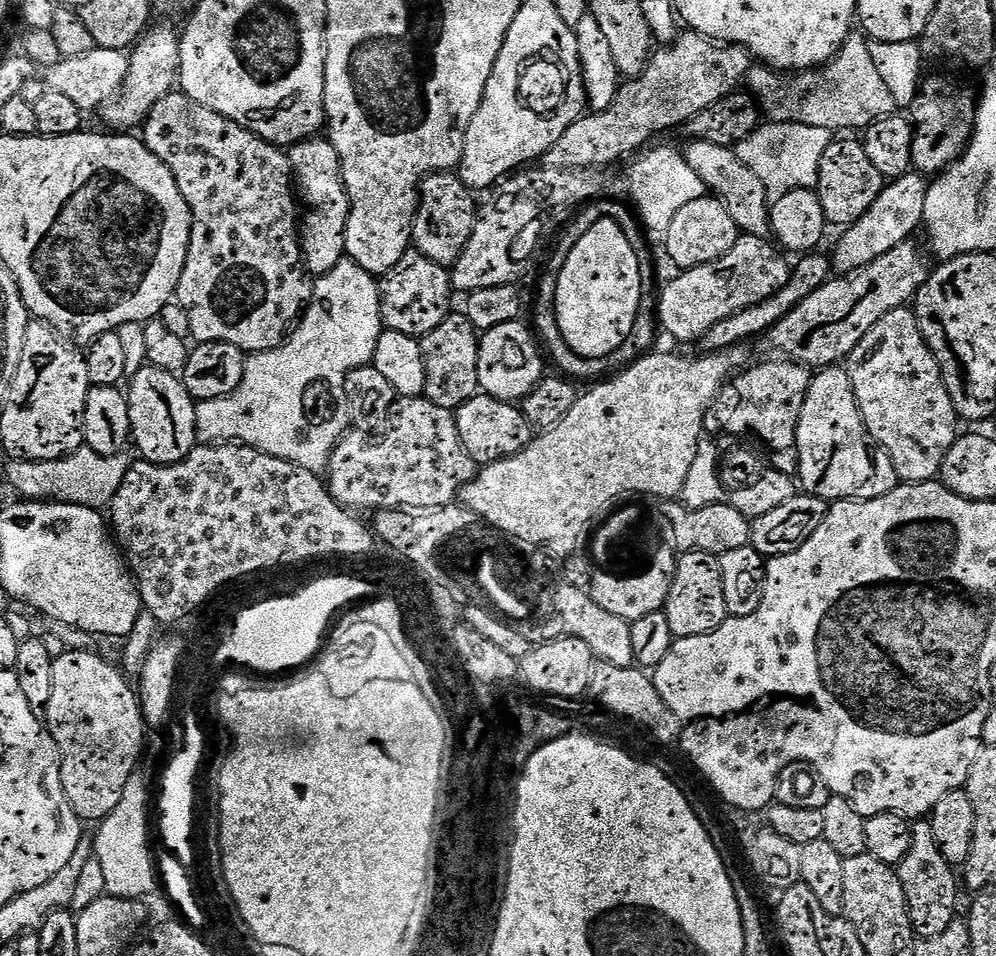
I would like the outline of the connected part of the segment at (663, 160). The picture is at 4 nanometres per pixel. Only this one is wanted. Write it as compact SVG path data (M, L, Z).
M656 148L653 152L647 152L645 151L639 157L641 160L633 166L632 173L628 176L628 188L632 191L632 200L636 203L635 211L641 225L649 233L664 234L667 233L670 222L674 222L678 210L683 210L689 202L705 195L706 189L702 178L698 178L694 170L690 170L679 151L675 152L672 148Z

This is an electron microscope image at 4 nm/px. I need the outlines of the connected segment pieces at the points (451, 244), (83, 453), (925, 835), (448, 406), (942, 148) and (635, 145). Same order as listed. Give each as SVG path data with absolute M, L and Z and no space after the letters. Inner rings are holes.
M455 171L434 172L420 184L420 206L416 210L416 225L412 227L412 244L415 251L426 254L430 262L445 266L456 263L476 225L478 203L473 189L460 181Z
M87 446L79 448L60 460L12 460L8 462L6 476L11 486L23 499L53 500L59 503L81 504L97 510L111 505L118 486L130 463L129 457L99 456Z
M921 818L912 824L910 854L902 858L898 871L902 890L906 894L910 922L917 937L920 940L930 940L938 938L944 930L950 930L952 921L958 916L956 912L958 872L953 864L942 858L942 850L938 850L938 842L934 842L934 830L927 819Z
M449 314L446 322L442 322L442 326L430 330L430 334L426 334L420 340L422 358L426 362L426 386L423 399L451 412L470 402L470 398L474 398L480 392L478 382L480 336L467 315L456 315Z
M932 76L923 81L920 95L912 103L910 119L915 127L912 163L915 170L907 172L902 178L891 181L878 194L874 206L858 218L858 222L847 229L848 232L836 244L834 268L837 273L851 274L866 265L874 263L884 254L894 250L905 240L915 237L924 222L924 207L929 181L923 180L918 172L925 172L928 178L944 171L968 149L972 132L976 129L976 106L978 100L968 88L947 80L944 76Z
M691 30L681 31L673 44L657 47L653 51L639 76L625 79L621 83L614 102L610 102L606 111L585 114L574 121L570 130L566 130L566 134L562 134L562 138L558 138L555 146L542 157L543 163L549 168L607 169L607 164L616 164L631 152L639 153L647 140L652 140L671 128L679 129L687 124L690 118L694 118L694 114L702 114L702 110L710 110L714 102L722 102L722 98L731 96L741 87L742 81L753 66L753 57L738 44L721 44L718 40L711 40Z

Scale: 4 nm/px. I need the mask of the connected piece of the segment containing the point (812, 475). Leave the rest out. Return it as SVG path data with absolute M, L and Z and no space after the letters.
M843 367L821 368L813 375L806 402L802 406L802 414L798 418L796 449L800 463L798 484L807 495L817 496L829 502L873 500L893 492L898 486L894 462L890 462L890 454L886 454L886 450L882 450L882 446L869 434L858 402L854 398L854 386Z

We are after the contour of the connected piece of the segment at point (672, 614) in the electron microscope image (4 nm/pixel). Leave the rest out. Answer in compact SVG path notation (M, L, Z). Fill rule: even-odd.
M685 552L677 559L674 586L670 586L670 594L664 603L664 613L666 614L666 622L670 622L673 637L678 640L710 634L714 630L718 630L718 626L722 626L725 620L729 619L726 610L726 597L722 591L722 566L718 556L701 552Z

